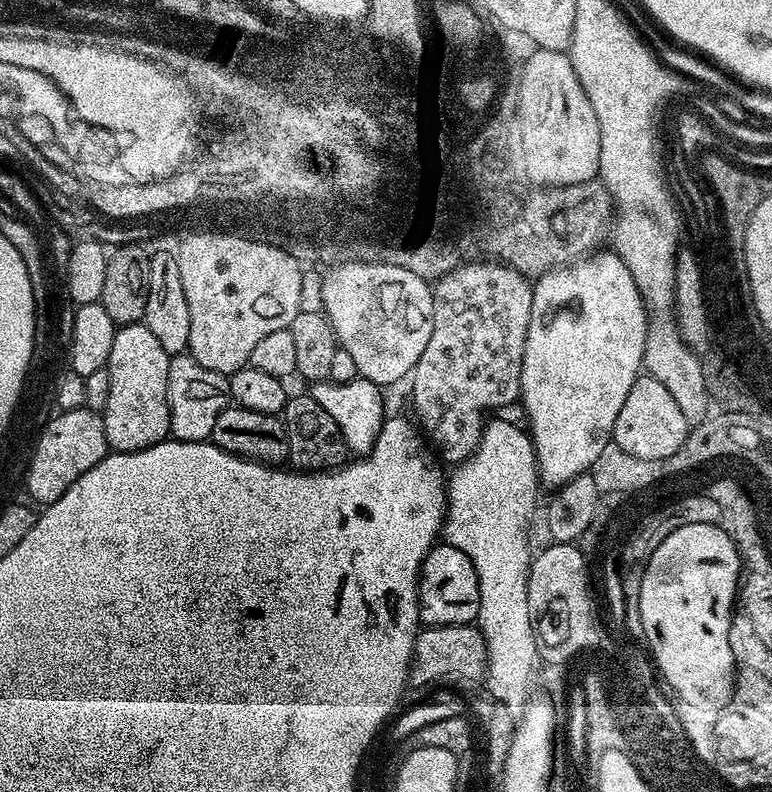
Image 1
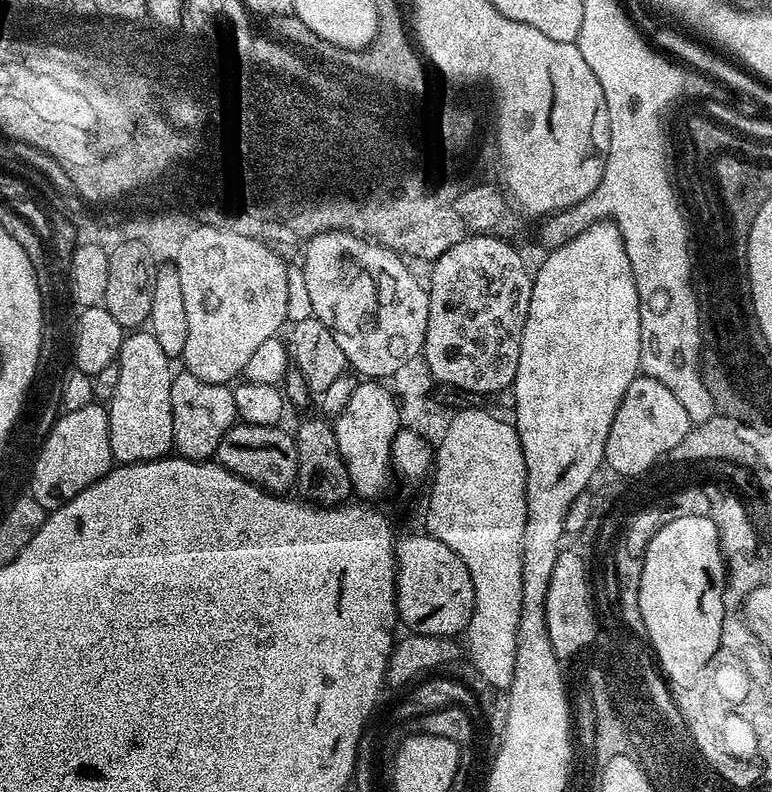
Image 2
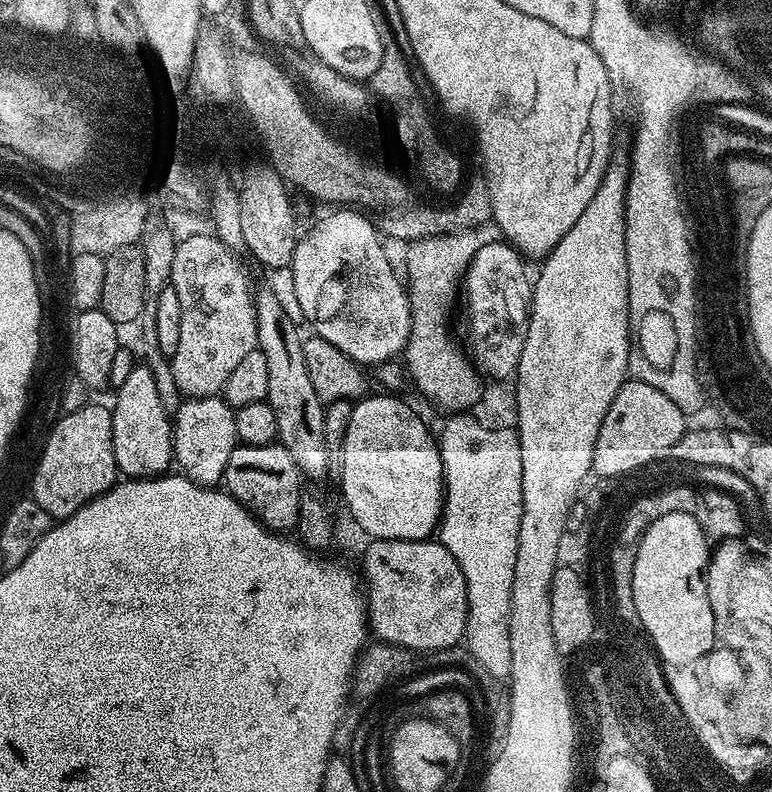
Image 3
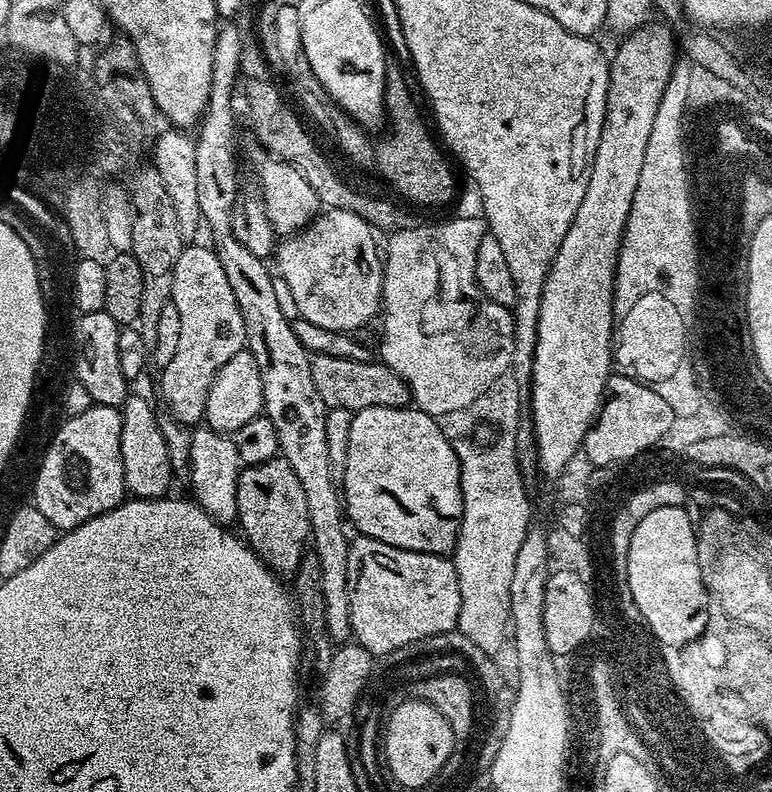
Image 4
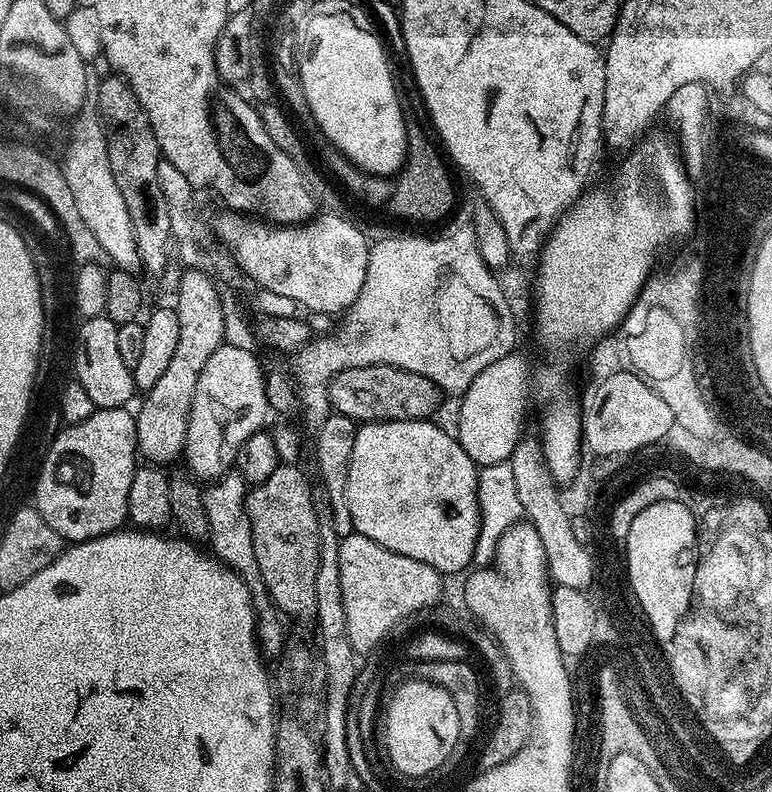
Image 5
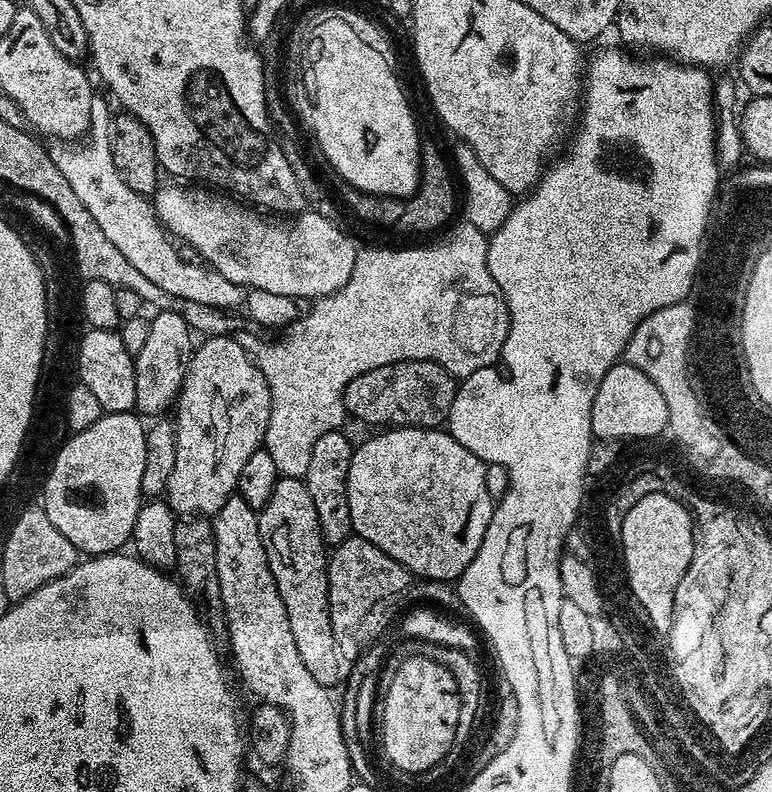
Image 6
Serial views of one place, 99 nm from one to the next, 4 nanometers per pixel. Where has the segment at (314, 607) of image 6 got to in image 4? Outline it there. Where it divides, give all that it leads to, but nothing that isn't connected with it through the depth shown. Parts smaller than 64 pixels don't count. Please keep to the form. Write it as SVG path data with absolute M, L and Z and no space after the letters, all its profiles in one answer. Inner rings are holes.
M282 458L267 460L261 464L249 464L241 467L238 478L238 506L236 520L248 545L260 555L260 561L277 574L295 573L303 554L310 544L310 514L306 510L306 493L298 482L298 474Z

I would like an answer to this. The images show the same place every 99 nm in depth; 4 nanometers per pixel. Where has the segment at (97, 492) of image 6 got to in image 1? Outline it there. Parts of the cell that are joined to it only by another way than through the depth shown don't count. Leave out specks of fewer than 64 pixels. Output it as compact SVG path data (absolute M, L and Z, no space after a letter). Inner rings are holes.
M87 407L60 412L54 422L46 426L46 431L48 436L44 436L44 444L40 444L40 452L36 452L36 460L32 463L32 492L40 496L42 506L62 498L62 494L66 494L66 490L86 474L86 470L98 466L110 451L103 415Z

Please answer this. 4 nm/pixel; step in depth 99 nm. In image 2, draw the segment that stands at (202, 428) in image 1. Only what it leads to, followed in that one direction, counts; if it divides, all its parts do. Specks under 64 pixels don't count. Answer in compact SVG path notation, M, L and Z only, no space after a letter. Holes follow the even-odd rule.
M180 370L172 377L170 402L174 418L172 443L175 451L185 460L211 461L218 450L218 442L222 442L226 430L230 430L238 420L232 388L227 384L202 382L200 378L194 378L194 374Z

